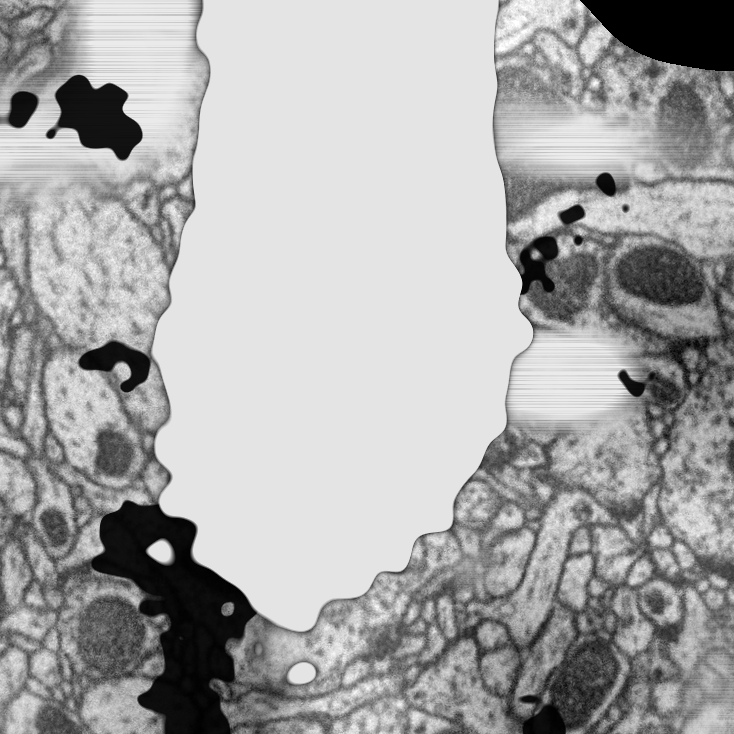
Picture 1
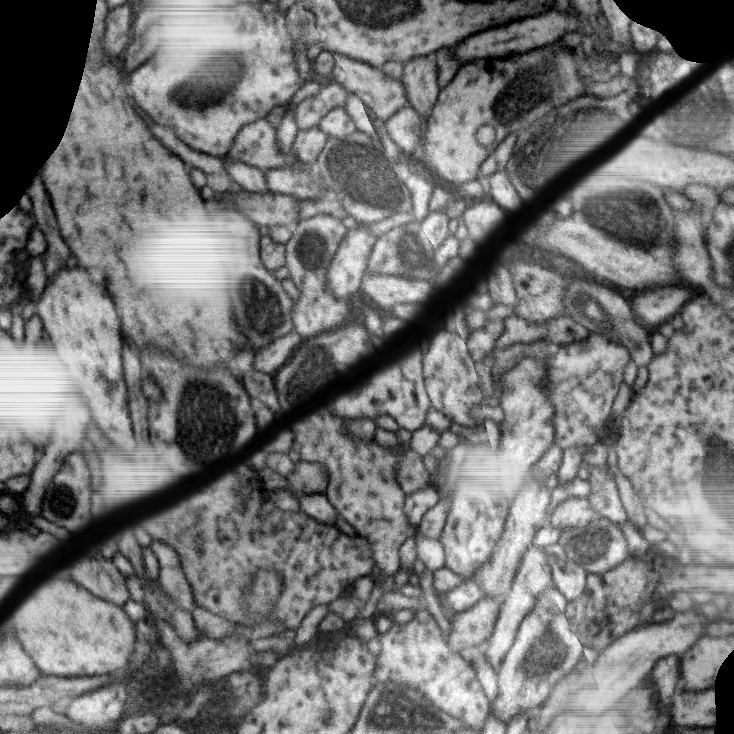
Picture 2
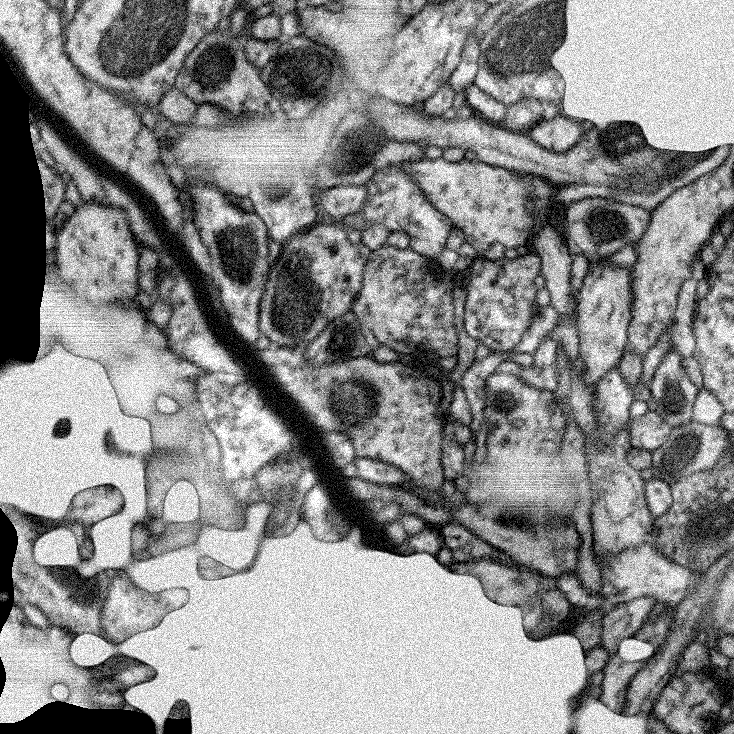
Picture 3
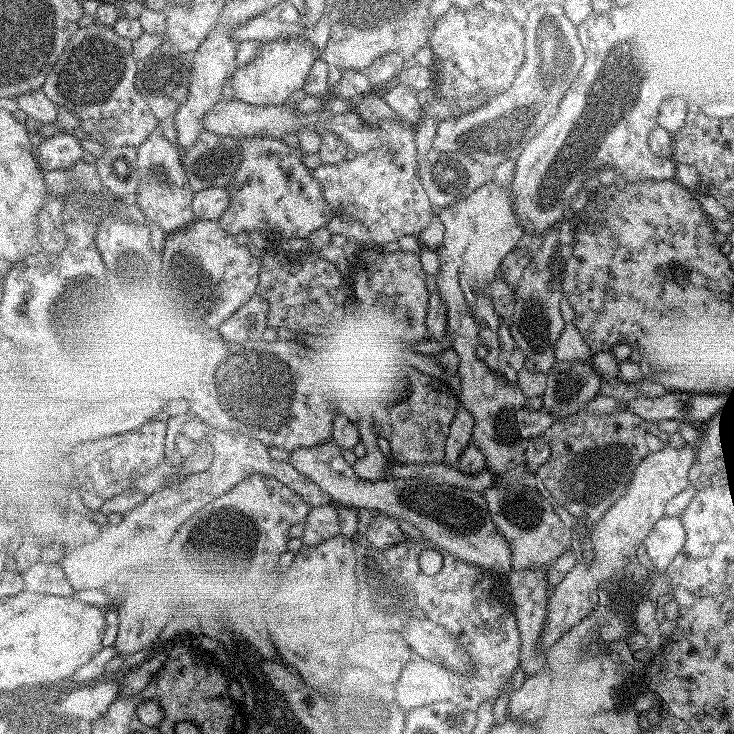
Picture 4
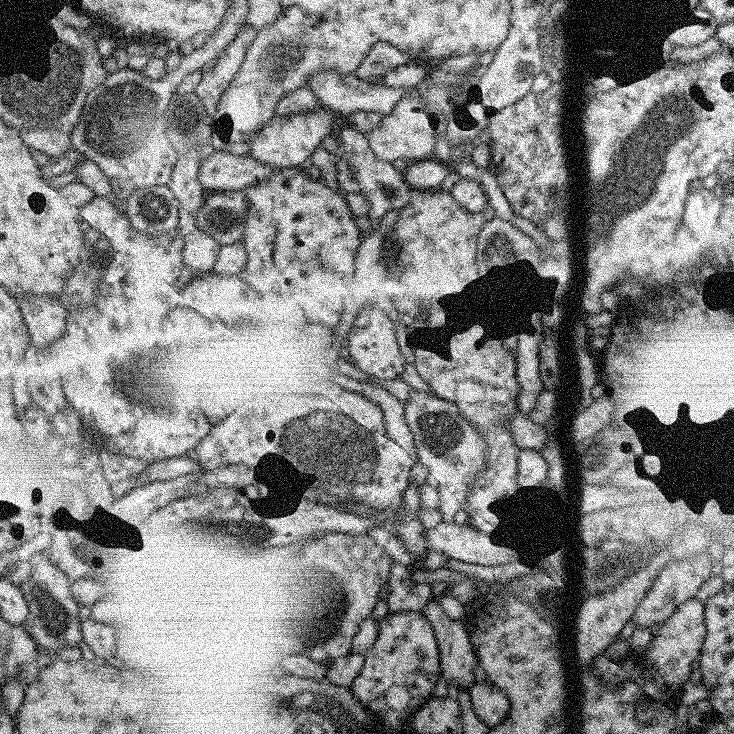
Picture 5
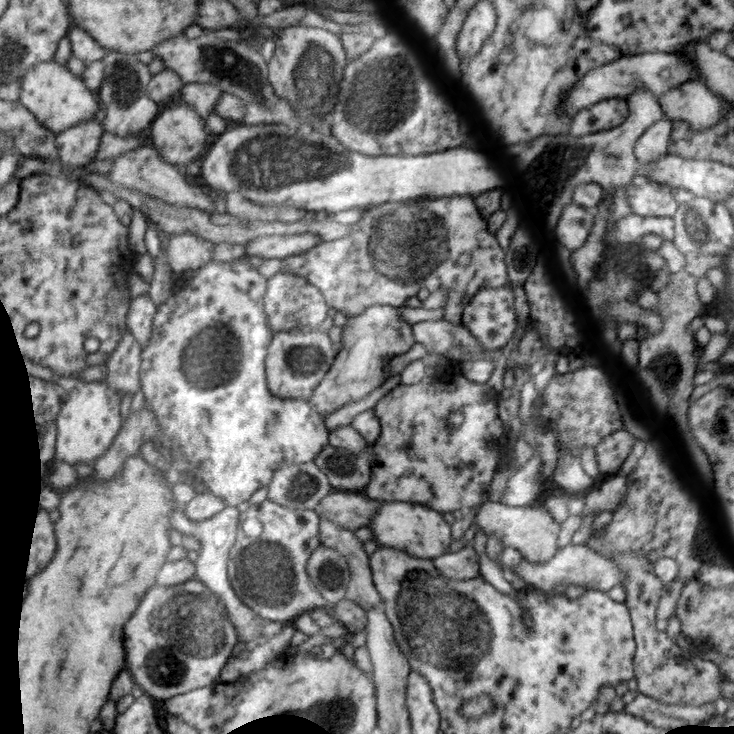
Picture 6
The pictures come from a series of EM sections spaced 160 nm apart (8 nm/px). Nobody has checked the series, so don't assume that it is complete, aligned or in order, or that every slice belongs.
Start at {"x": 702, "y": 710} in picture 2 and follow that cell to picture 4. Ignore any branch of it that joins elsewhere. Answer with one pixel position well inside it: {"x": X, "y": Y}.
{"x": 666, "y": 540}

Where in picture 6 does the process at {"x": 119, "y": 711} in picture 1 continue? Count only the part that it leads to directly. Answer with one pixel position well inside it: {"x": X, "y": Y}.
{"x": 130, "y": 6}

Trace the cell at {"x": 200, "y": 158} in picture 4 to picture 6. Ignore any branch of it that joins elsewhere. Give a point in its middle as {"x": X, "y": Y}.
{"x": 344, "y": 471}

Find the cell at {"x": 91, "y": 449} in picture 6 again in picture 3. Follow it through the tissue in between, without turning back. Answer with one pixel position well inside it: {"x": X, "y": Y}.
{"x": 95, "y": 254}

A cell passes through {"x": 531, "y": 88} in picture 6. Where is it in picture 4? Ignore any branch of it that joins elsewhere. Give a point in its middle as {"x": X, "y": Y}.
{"x": 473, "y": 604}

